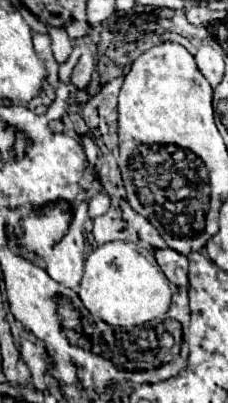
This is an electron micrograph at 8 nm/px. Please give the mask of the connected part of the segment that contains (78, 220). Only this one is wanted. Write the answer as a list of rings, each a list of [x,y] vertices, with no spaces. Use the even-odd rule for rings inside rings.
[[[81,202],[80,210],[76,210],[73,214],[73,221],[69,225],[67,235],[54,245],[49,255],[45,255],[47,273],[57,283],[63,283],[63,287],[69,287],[69,289],[75,289],[83,275],[85,227],[92,225],[87,215],[87,209],[87,202]]]

